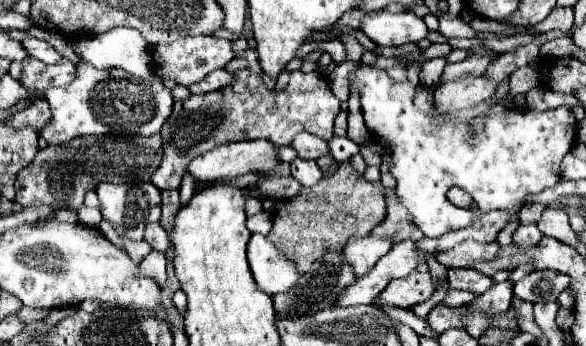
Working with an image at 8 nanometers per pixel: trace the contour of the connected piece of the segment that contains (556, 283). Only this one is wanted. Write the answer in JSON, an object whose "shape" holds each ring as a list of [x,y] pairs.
{"shape":[[[534,270],[514,284],[514,296],[526,302],[556,300],[558,294],[568,288],[570,278],[556,270]]]}

